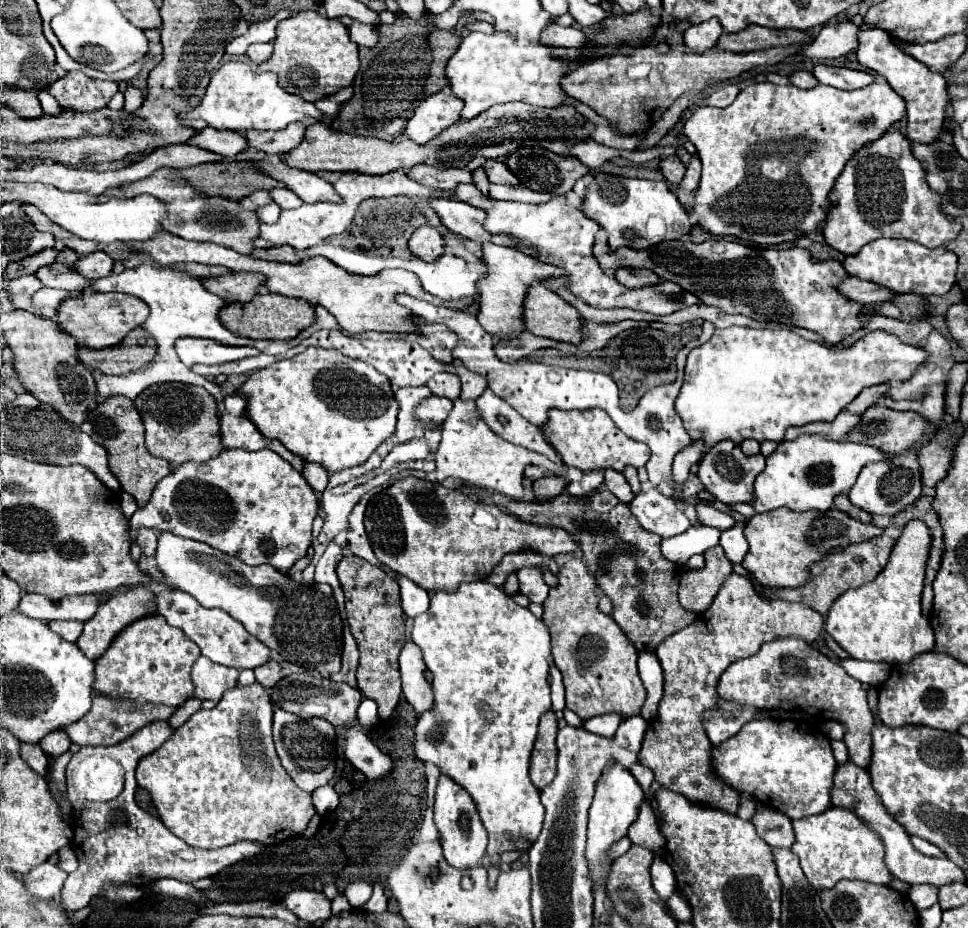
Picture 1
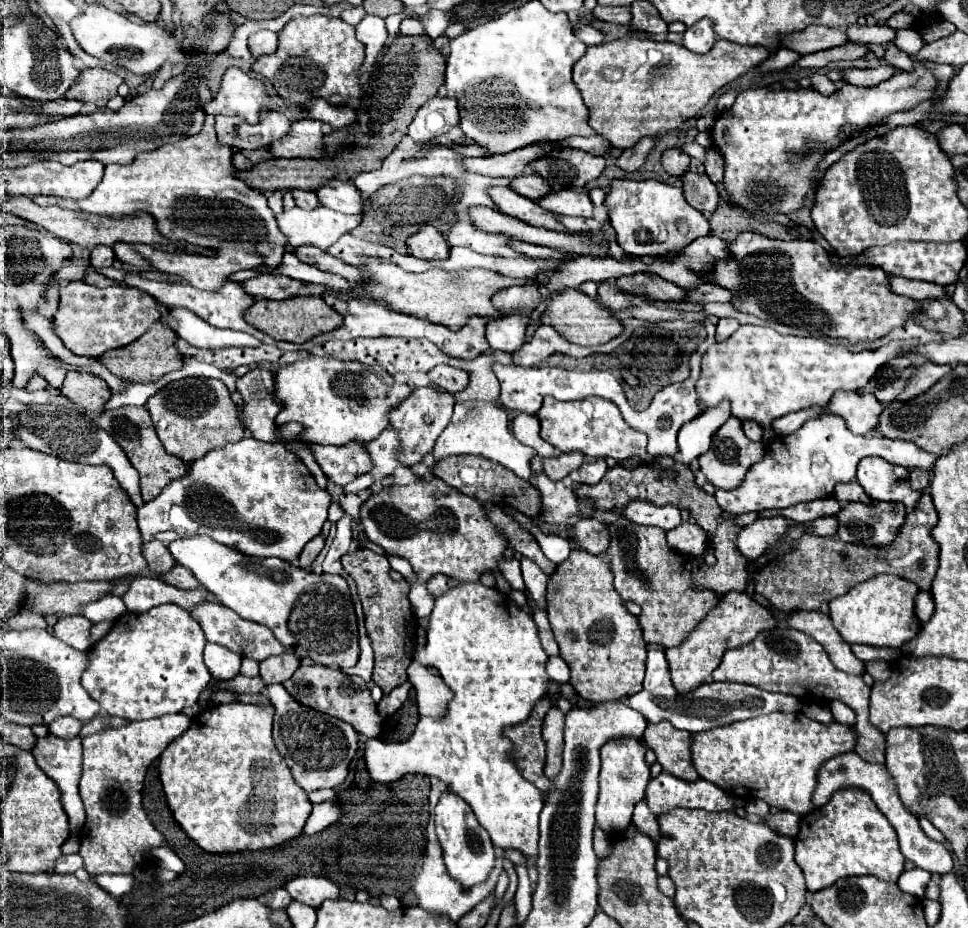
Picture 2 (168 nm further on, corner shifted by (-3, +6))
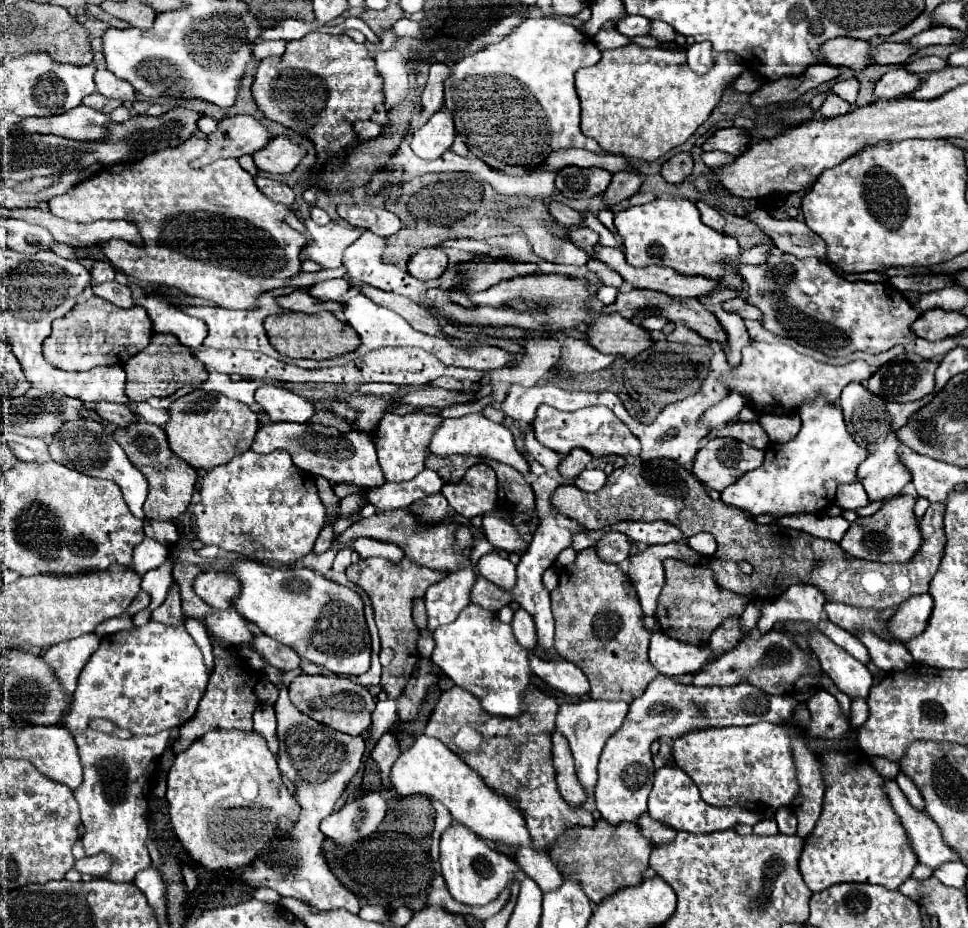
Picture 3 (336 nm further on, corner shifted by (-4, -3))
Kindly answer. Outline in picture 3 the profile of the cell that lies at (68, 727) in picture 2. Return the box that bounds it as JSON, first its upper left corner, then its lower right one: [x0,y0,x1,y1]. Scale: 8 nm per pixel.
[62,621,208,735]

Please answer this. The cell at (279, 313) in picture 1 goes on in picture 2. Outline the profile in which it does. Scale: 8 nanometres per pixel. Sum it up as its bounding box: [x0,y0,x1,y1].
[247,296,343,344]

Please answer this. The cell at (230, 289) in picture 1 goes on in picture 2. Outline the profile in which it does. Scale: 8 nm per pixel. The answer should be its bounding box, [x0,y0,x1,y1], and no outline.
[243,274,323,300]

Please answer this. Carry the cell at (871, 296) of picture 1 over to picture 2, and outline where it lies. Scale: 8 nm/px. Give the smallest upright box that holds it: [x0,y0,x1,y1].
[891,276,947,302]

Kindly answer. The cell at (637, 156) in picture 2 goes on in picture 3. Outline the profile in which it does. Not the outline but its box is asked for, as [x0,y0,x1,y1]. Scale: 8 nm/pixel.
[604,171,642,205]

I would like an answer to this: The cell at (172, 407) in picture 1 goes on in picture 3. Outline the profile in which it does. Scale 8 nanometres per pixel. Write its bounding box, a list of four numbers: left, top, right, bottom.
[164,389,258,469]

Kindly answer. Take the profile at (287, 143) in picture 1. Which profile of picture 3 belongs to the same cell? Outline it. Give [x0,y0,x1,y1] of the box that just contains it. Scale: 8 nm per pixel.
[192,115,272,167]

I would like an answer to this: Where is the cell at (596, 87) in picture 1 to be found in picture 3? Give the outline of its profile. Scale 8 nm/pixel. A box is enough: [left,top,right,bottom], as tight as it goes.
[576,45,744,161]

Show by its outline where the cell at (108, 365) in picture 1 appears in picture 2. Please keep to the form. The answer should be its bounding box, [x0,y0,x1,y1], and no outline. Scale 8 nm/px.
[99,322,183,382]

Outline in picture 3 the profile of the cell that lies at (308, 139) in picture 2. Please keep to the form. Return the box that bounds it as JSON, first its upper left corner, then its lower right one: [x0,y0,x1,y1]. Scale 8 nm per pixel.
[254,135,306,173]

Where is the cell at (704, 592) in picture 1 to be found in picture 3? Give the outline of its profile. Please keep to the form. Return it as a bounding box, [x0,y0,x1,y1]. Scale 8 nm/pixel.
[550,459,946,609]

